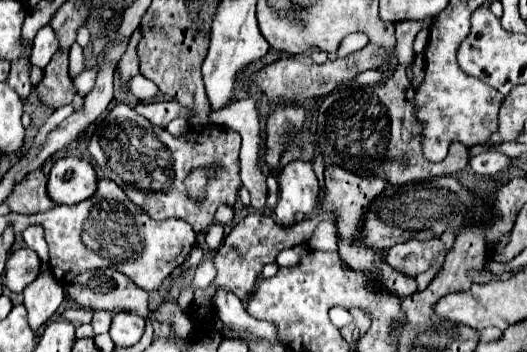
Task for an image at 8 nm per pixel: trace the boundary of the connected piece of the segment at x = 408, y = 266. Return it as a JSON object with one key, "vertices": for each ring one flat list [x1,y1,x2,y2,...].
{"vertices":[[408,240,404,244,396,244,390,248,392,252,388,252,388,264,392,264,392,268,400,268,400,272,408,274,408,276,418,276,420,272,428,270,434,256,442,250,442,242,436,240]]}

